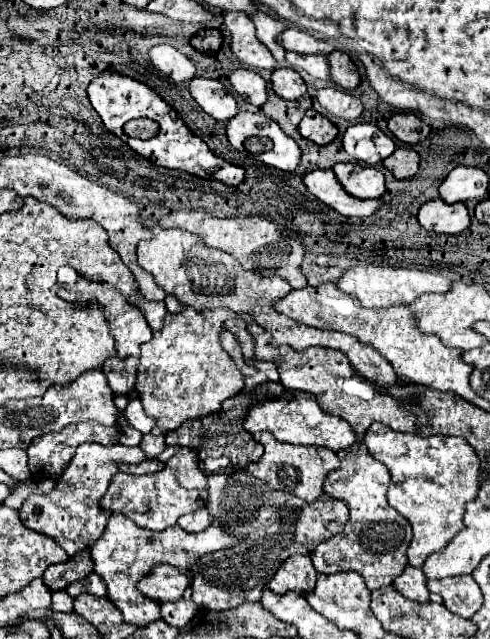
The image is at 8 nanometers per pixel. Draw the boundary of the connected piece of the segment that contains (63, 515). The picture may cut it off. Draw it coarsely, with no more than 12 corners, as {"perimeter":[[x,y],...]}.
{"perimeter":[[139,446],[77,448],[49,494],[19,510],[27,528],[73,556],[103,534],[119,464]]}

